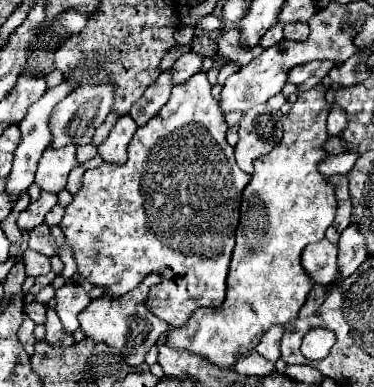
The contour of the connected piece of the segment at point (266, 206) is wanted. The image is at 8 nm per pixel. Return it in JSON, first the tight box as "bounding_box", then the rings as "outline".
{"bounding_box":[167,84,335,368],"outline":[[[317,84],[307,92],[299,92],[291,106],[291,112],[283,116],[283,138],[271,154],[257,158],[251,182],[243,190],[241,220],[237,226],[237,242],[231,258],[231,268],[227,276],[227,298],[221,308],[199,308],[191,320],[177,330],[171,330],[167,344],[173,348],[189,348],[193,354],[201,354],[221,368],[233,368],[239,354],[245,354],[259,344],[259,338],[271,324],[287,324],[293,320],[307,300],[311,290],[311,278],[301,266],[301,252],[309,242],[319,242],[325,230],[335,218],[335,190],[325,174],[317,168],[329,156],[325,144],[329,140],[325,120],[327,120],[327,88]]]}

